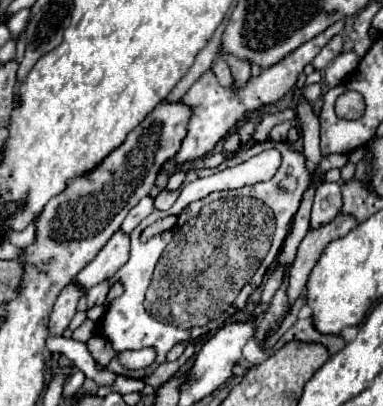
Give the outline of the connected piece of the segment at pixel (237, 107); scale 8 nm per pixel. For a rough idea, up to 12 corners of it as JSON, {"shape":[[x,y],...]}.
{"shape":[[344,23],[330,25],[246,87],[206,71],[182,97],[194,113],[176,163],[204,157],[246,113],[294,89]]}

